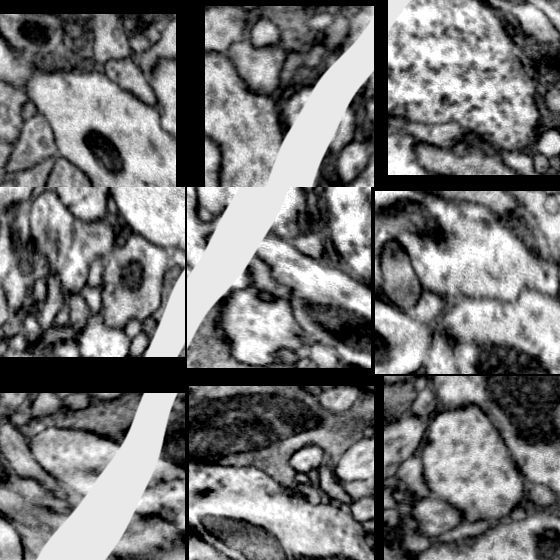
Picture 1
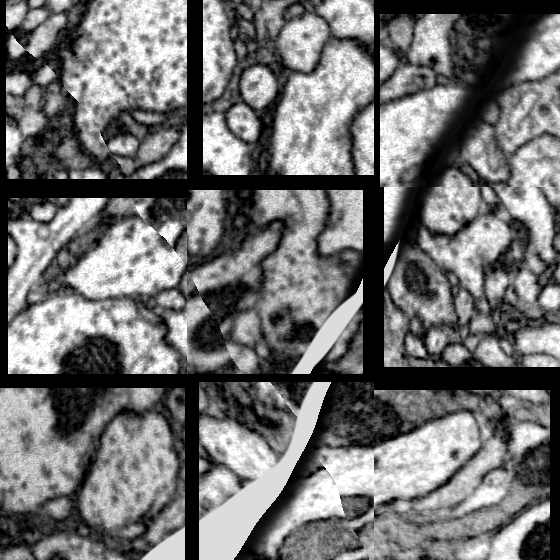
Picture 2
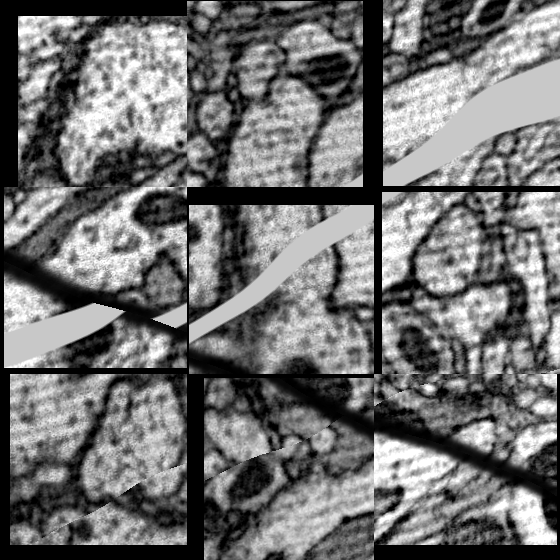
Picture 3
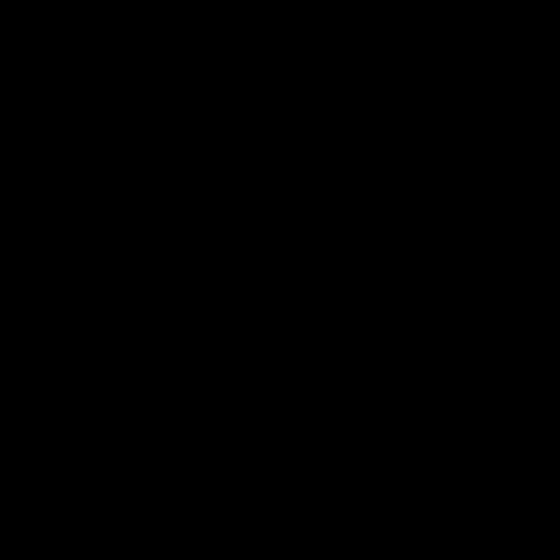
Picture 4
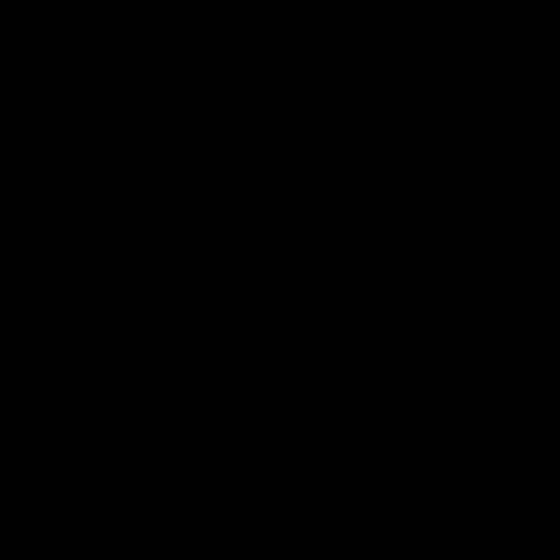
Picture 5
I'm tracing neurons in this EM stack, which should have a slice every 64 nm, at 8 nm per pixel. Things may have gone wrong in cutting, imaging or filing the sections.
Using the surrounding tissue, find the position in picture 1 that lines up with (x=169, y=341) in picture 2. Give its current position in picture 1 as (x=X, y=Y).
(x=434, y=356)

